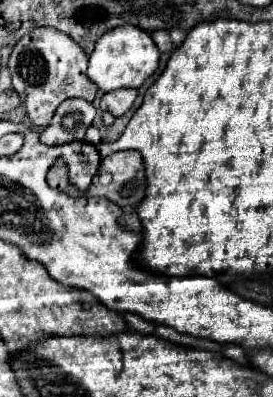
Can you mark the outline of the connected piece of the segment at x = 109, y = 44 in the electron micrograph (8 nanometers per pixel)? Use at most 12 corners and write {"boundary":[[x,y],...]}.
{"boundary":[[138,26],[104,34],[88,62],[102,90],[140,88],[160,64]]}

